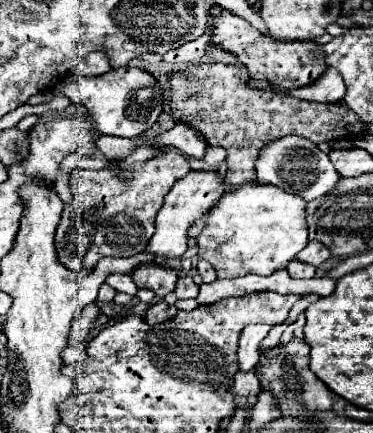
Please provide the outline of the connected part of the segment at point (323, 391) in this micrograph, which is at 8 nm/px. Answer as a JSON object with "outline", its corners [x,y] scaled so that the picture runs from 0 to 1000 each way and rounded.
{"outline":[[[777,785],[767,799],[740,799],[718,818],[708,818],[692,836],[686,864],[708,901],[724,901],[751,924],[751,947],[761,961],[799,961],[799,956],[842,956],[842,952],[879,952],[895,938],[901,910],[847,873],[847,864],[826,850],[831,831],[831,799],[815,785]]]}

